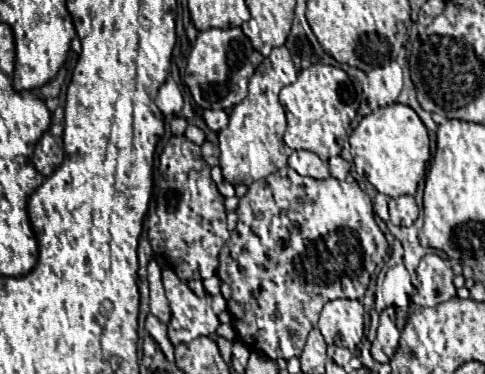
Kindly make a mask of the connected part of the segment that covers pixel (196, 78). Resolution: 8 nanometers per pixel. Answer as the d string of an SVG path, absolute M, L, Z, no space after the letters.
M210 28L198 32L196 44L188 56L188 66L184 76L184 82L190 88L194 102L200 108L228 112L240 100L244 100L244 96L248 94L248 82L254 74L254 66L250 62L252 52L254 48L240 28L232 28L232 30Z

